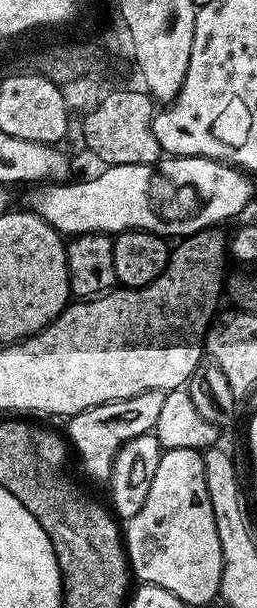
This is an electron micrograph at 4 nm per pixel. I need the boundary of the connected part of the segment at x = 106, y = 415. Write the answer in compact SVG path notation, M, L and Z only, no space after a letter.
M148 390L123 400L104 402L95 408L87 408L83 412L72 415L68 419L69 434L67 433L67 442L75 458L81 461L86 476L101 478L101 480L108 479L113 458L121 446L137 436L156 431L159 412L164 399L165 391Z

